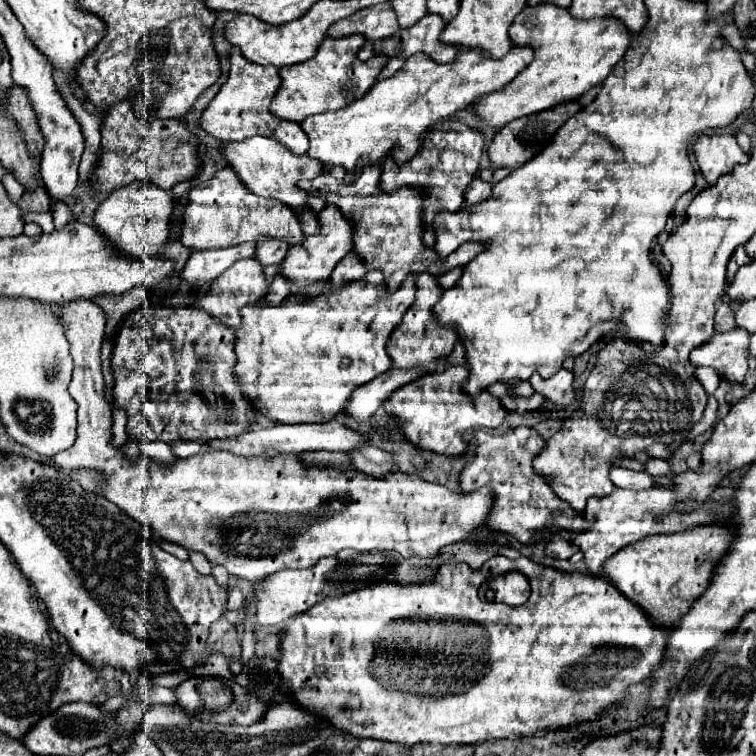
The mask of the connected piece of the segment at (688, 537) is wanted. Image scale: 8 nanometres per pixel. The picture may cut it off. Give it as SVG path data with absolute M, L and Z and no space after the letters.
M704 525L678 535L654 535L612 555L602 573L624 597L646 609L652 623L666 629L676 627L700 593L706 591L716 563L732 539L734 531L728 525Z

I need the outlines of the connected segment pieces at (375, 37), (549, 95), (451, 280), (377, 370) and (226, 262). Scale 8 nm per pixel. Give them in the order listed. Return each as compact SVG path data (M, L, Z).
M378 3L374 7L366 7L356 11L354 15L336 21L330 29L328 29L328 37L348 37L348 35L364 35L364 39L368 39L370 43L380 41L384 37L390 37L392 33L396 33L398 27L398 19L396 13L392 9L390 3Z
M542 3L536 7L526 7L514 19L510 25L510 41L516 47L534 47L534 61L502 91L486 95L486 99L478 99L478 103L474 103L474 113L494 129L504 127L518 117L576 101L588 89L600 85L614 63L622 59L632 35L618 19L574 19L568 9Z
M456 267L456 269L448 271L448 273L444 273L444 275L436 277L436 283L438 283L440 287L444 287L444 289L450 289L450 287L452 287L452 285L458 281L458 277L462 275L460 271L462 271L462 269L460 269L460 267Z
M370 271L366 281L356 281L356 283L348 283L346 287L336 289L334 293L322 293L314 299L304 299L304 297L288 297L282 305L268 305L268 303L254 303L254 305L246 305L240 309L240 317L242 317L242 325L236 331L236 339L234 339L234 351L236 351L236 365L234 365L234 375L236 381L242 387L242 395L246 395L246 399L250 401L250 405L266 415L268 419L272 419L274 423L312 423L312 421L330 421L334 419L342 407L348 403L350 399L350 391L354 391L354 387L360 387L362 383L368 383L370 379L378 377L380 373L388 371L392 361L386 353L386 341L390 337L390 333L396 329L396 325L400 323L404 312L412 305L414 301L414 293L416 293L416 285L414 283L404 283L396 295L390 295L386 285L384 285L384 277L382 271Z
M240 243L226 249L196 251L190 255L178 277L184 279L192 289L202 289L218 275L222 275L232 263L254 257L254 245L256 243Z

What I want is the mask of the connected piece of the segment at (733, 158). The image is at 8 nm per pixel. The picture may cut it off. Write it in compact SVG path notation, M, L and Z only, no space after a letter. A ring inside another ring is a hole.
M700 135L692 145L692 153L708 185L730 173L734 165L748 163L748 155L738 147L734 135Z

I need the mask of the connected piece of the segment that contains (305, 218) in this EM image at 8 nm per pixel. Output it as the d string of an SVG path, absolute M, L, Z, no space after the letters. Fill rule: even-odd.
M304 209L302 217L300 217L300 223L302 223L302 231L306 235L316 235L318 233L318 217L312 211Z

